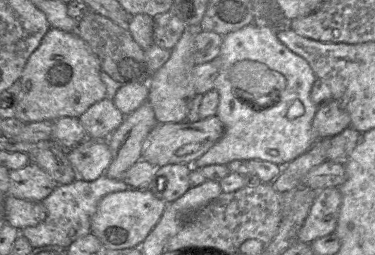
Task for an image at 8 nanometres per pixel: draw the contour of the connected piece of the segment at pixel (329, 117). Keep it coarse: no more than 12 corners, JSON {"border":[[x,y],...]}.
{"border":[[336,100],[318,106],[312,127],[319,138],[349,128],[351,118]]}

